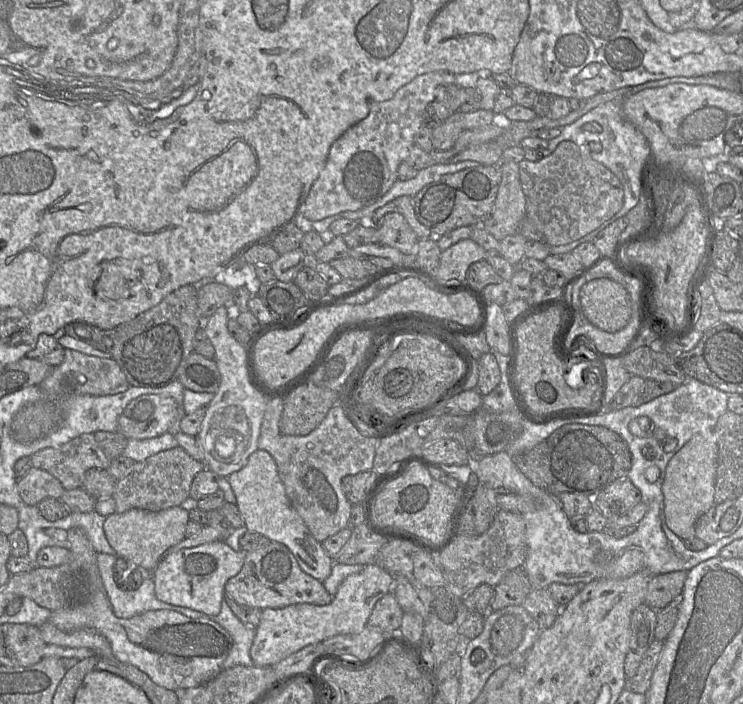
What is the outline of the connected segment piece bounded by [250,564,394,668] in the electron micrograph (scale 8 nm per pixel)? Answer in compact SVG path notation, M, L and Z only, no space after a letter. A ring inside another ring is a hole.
M367 564L360 573L351 574L342 581L332 602L326 606L300 603L263 609L250 648L254 666L271 667L308 645L337 635L359 634L367 626L376 603L387 593L393 592L393 587L392 574L379 564Z

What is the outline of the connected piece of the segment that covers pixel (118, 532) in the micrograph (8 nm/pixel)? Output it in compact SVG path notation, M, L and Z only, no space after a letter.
M175 506L158 512L130 509L124 513L113 513L106 517L103 531L109 545L133 567L144 572L152 572L164 553L172 546L184 540L189 511Z

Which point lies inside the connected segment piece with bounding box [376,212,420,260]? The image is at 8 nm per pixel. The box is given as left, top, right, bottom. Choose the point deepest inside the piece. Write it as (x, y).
(394, 231)

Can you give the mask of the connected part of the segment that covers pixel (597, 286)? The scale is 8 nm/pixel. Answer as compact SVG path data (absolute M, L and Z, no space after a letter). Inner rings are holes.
M609 278L586 282L580 289L580 305L592 325L609 333L620 331L631 319L631 300L627 290Z

